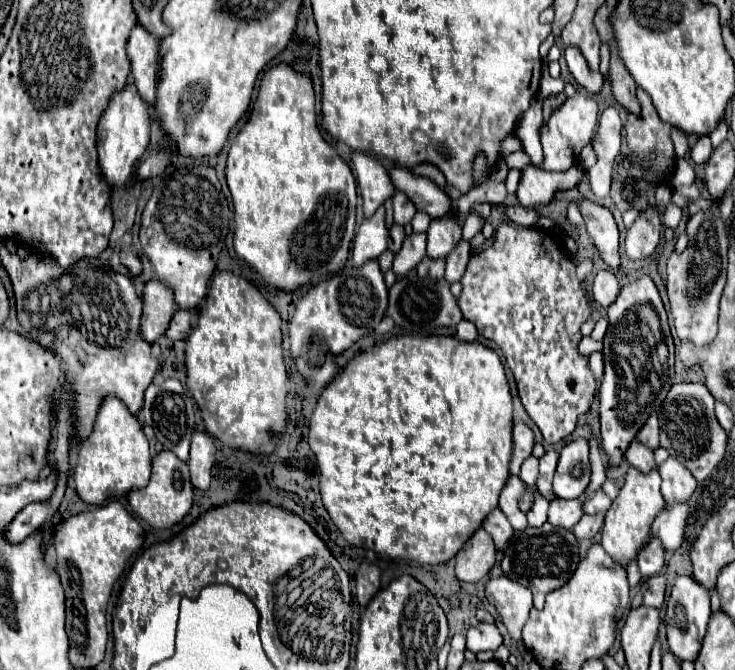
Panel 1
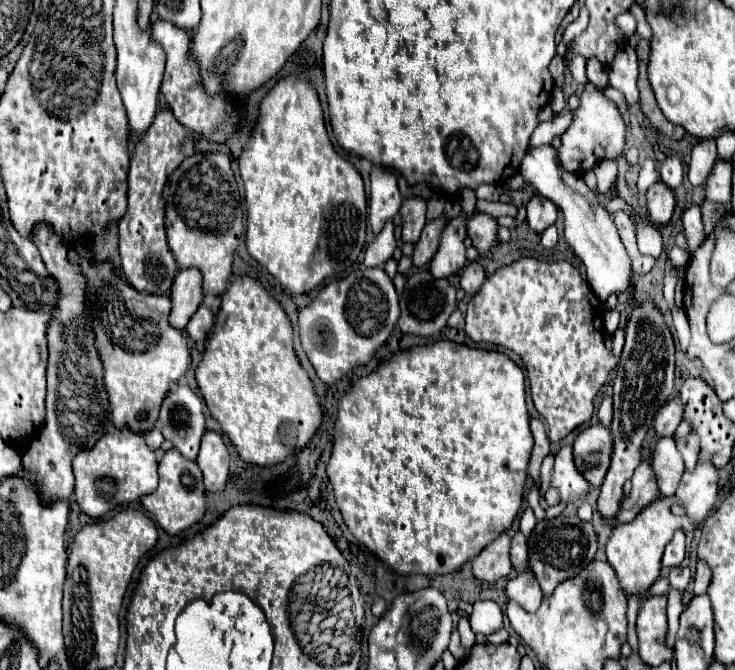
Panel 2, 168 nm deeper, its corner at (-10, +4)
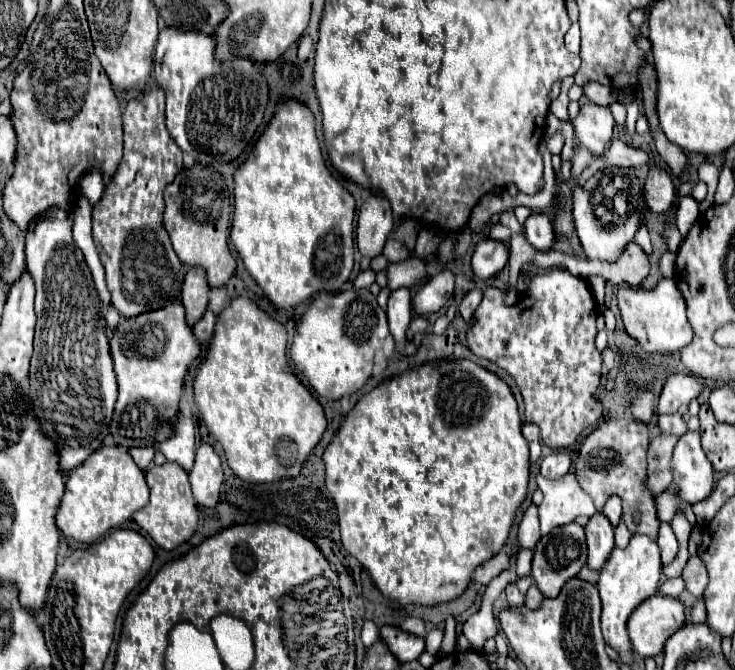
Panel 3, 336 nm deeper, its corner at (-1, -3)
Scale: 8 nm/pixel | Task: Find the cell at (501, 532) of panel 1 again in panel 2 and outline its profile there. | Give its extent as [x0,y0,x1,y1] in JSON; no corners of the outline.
[512,533,528,573]

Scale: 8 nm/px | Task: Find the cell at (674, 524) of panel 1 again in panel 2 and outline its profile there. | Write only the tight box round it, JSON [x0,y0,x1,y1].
[676,461,718,521]

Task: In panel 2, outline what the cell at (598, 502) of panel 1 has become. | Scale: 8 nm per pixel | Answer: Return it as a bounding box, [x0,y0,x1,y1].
[552,445,588,501]

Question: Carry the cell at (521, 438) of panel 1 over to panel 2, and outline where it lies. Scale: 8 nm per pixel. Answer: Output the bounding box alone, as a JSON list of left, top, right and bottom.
[528,419,550,485]

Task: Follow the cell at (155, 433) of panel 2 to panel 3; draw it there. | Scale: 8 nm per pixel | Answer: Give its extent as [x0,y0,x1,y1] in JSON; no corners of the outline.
[129,448,155,470]

